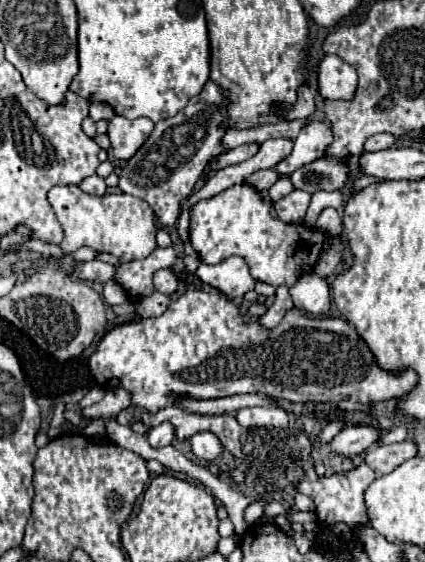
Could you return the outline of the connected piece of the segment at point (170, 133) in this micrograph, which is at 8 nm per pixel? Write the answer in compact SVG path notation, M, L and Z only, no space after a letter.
M207 80L203 90L189 100L189 104L175 116L155 124L155 130L137 150L137 154L127 160L121 176L119 188L125 194L143 198L159 218L163 226L173 226L181 212L181 202L193 192L197 180L201 178L207 164L225 152L223 136L227 134L227 106L229 96L213 80Z

